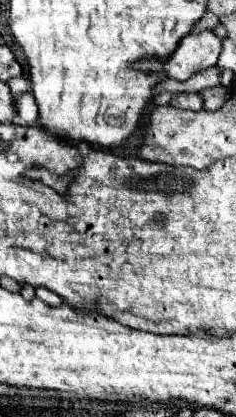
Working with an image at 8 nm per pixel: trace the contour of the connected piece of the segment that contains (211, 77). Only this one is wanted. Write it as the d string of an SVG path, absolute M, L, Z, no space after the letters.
M213 66L191 76L185 82L175 82L169 78L169 82L161 82L159 92L163 92L163 90L167 90L167 92L199 92L218 85L220 85L220 71L217 66Z

